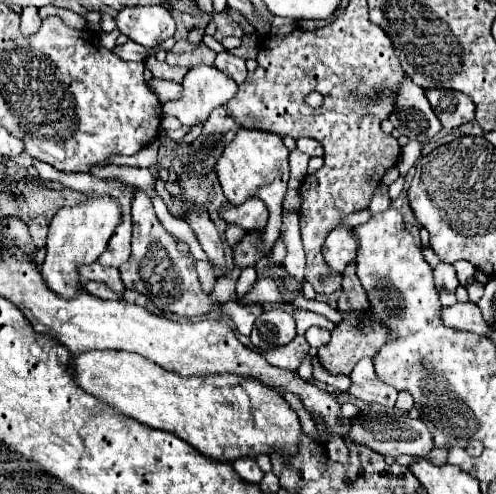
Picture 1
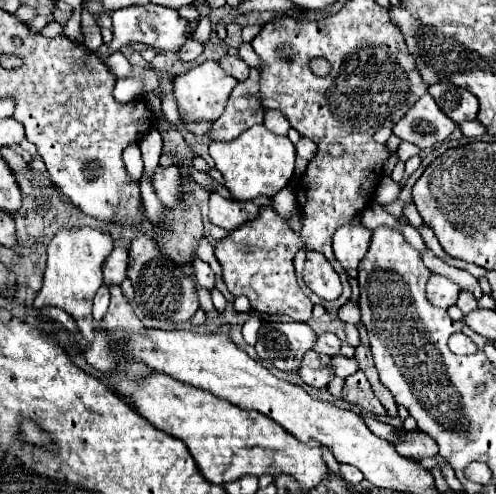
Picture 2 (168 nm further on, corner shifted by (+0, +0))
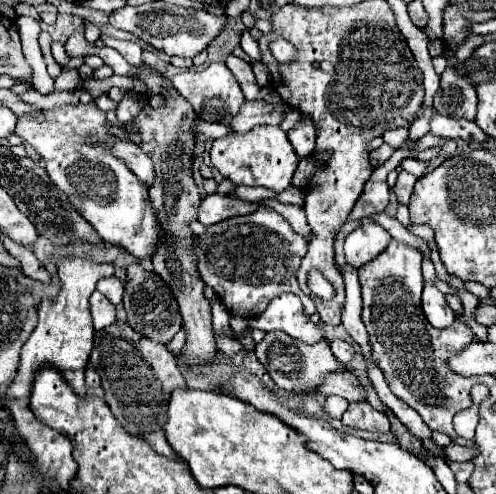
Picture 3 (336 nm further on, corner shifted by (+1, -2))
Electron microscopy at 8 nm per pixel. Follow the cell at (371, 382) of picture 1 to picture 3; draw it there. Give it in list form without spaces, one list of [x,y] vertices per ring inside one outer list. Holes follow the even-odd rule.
[[[366,401],[350,403],[346,413],[342,415],[342,423],[346,427],[364,429],[370,433],[390,433],[388,417],[384,413],[378,413],[376,409],[372,409],[372,405]]]

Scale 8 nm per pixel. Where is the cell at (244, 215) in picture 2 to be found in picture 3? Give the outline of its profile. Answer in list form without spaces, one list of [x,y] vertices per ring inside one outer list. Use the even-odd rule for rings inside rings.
[[[206,195],[200,205],[198,205],[198,215],[196,219],[202,225],[214,225],[218,221],[236,217],[236,215],[248,215],[254,213],[260,207],[260,203],[250,203],[250,201],[242,201],[238,197],[230,197],[230,195]]]

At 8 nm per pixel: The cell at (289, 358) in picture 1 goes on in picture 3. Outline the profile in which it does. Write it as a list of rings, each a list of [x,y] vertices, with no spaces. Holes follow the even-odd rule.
[[[342,371],[342,373],[334,373],[334,375],[326,375],[324,383],[318,389],[322,395],[340,395],[344,397],[348,403],[354,401],[366,401],[366,391],[364,385],[356,379],[354,373],[350,371]]]

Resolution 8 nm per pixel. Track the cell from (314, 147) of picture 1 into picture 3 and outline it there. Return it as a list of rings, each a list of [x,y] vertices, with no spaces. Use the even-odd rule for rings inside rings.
[[[302,117],[294,125],[294,129],[290,129],[286,135],[288,135],[288,141],[292,143],[292,147],[294,147],[298,157],[308,157],[308,155],[314,153],[314,147],[316,147],[316,127],[306,117]]]

